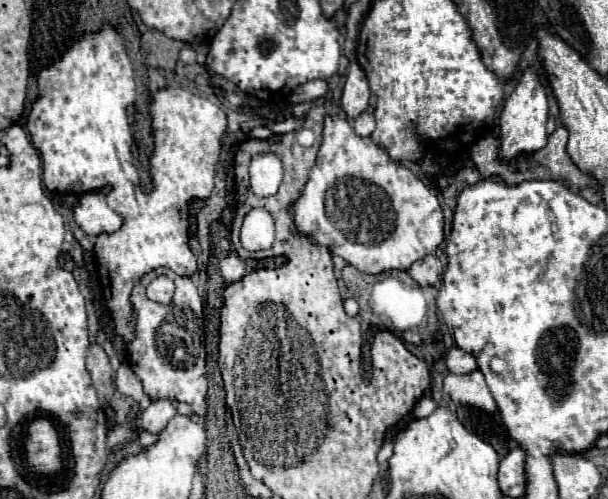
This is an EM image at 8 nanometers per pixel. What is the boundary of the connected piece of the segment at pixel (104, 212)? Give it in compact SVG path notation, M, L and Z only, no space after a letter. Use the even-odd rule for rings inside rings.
M87 192L81 196L79 206L73 210L73 218L85 230L85 234L93 236L121 228L121 216L107 206L103 192Z

